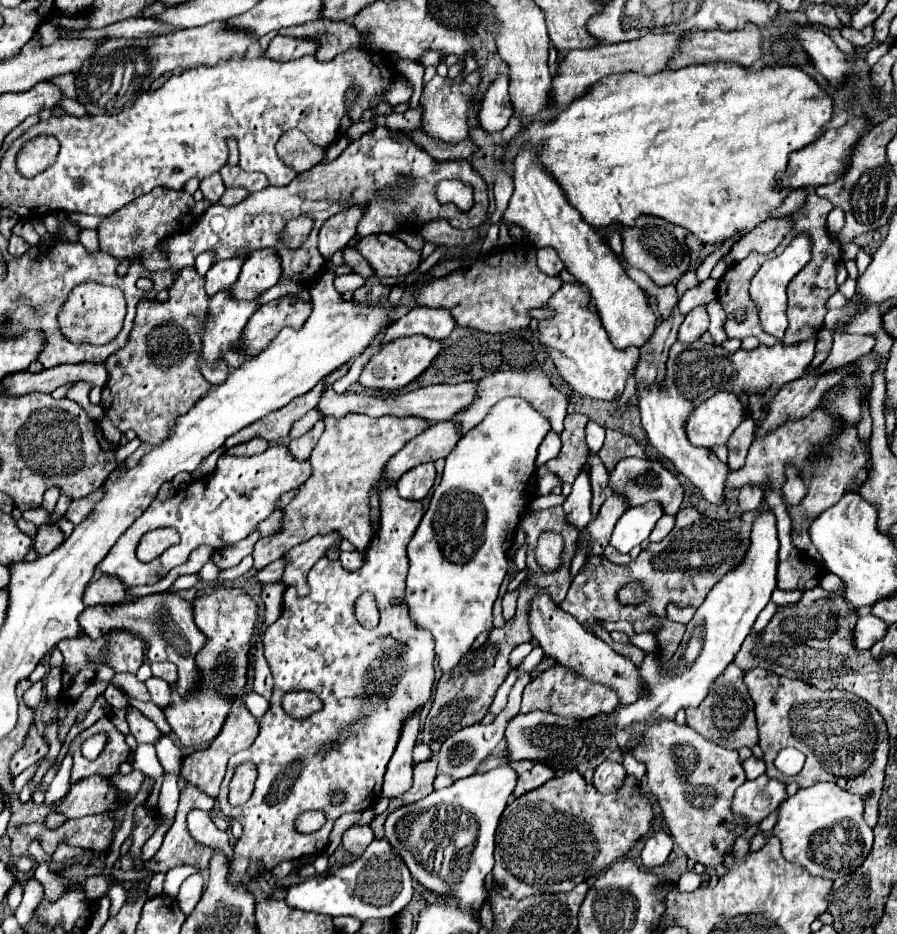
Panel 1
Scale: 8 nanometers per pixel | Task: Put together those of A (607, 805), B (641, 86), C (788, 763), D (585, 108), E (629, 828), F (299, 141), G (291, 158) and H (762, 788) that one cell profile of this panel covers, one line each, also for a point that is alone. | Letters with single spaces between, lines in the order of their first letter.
A E
B D
C
F G
H

